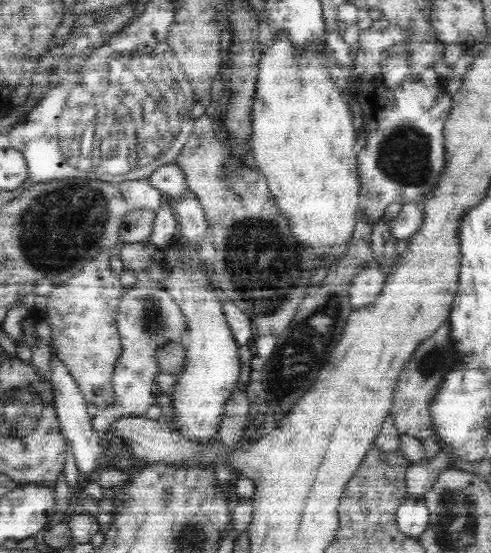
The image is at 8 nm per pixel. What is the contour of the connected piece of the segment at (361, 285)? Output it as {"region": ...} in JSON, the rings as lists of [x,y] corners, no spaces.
{"region":[[[369,260],[363,269],[351,280],[349,288],[350,305],[357,308],[371,307],[373,300],[380,294],[386,275],[379,262]]]}

